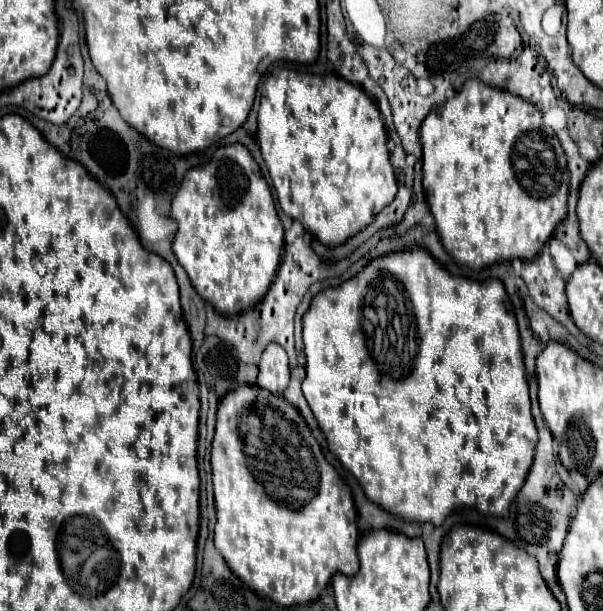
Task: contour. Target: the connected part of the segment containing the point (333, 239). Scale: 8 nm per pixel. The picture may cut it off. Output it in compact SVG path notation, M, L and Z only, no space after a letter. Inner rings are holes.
M276 68L264 84L258 108L258 144L276 188L278 204L286 216L300 220L320 244L338 246L360 234L382 206L396 198L398 184L390 166L388 138L376 102L358 86L338 74L308 74Z

